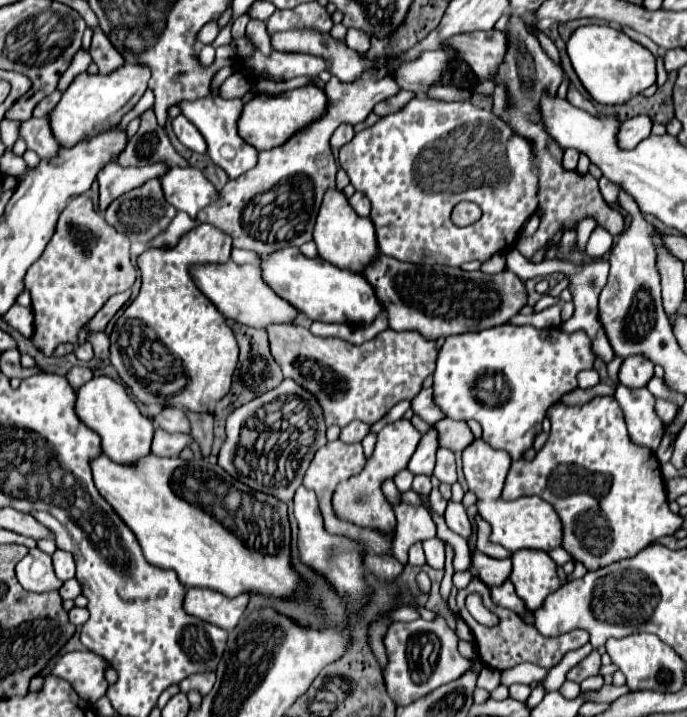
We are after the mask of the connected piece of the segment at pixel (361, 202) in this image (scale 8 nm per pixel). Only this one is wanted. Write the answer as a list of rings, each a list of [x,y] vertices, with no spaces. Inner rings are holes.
[[[354,192],[354,196],[350,198],[350,206],[360,214],[360,216],[368,216],[370,214],[370,200],[360,194],[360,192]]]

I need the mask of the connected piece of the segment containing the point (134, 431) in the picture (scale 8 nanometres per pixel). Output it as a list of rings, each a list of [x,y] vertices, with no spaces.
[[[96,376],[84,386],[80,386],[76,394],[78,394],[76,414],[88,428],[100,434],[102,450],[104,454],[108,454],[108,458],[112,458],[114,462],[136,462],[136,458],[152,454],[150,444],[152,444],[154,426],[130,400],[124,384],[114,382],[108,376]]]

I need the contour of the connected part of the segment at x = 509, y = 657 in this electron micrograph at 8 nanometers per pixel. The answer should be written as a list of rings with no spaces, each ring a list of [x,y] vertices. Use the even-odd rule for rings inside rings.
[[[474,578],[466,588],[458,590],[456,602],[458,602],[460,616],[464,618],[464,622],[470,626],[470,630],[472,630],[472,634],[474,634],[476,650],[478,650],[478,654],[480,654],[482,664],[484,664],[484,666],[490,666],[490,668],[494,668],[494,670],[508,670],[508,668],[514,668],[514,666],[518,666],[518,664],[522,664],[522,662],[532,662],[532,664],[536,664],[536,666],[542,666],[542,668],[548,668],[548,670],[550,670],[554,664],[560,662],[560,658],[562,658],[568,650],[576,650],[576,648],[584,646],[584,644],[588,642],[588,632],[586,632],[586,630],[572,630],[572,632],[560,636],[560,640],[552,640],[552,638],[542,636],[542,634],[536,630],[534,624],[526,624],[516,612],[494,606],[492,600],[490,600],[488,586],[486,586],[482,580],[478,580],[478,578]],[[472,592],[480,594],[484,606],[500,618],[500,622],[498,622],[496,626],[484,626],[484,624],[476,622],[476,620],[472,618],[472,614],[466,610],[464,600],[466,600],[466,596],[472,594]]]

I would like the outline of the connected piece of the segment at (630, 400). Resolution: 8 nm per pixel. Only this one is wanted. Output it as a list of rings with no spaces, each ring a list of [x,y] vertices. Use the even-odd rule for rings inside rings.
[[[620,384],[614,392],[614,398],[618,400],[624,412],[630,440],[650,450],[656,450],[664,436],[664,424],[654,410],[656,398],[650,394],[650,390],[648,388],[630,390]]]

